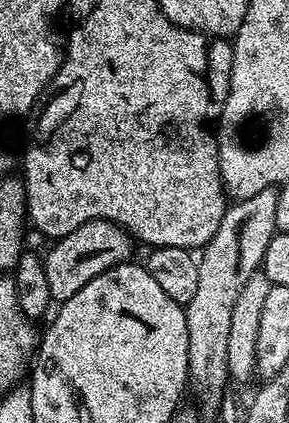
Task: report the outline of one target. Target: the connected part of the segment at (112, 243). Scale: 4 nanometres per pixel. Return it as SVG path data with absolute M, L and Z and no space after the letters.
M92 219L77 226L75 230L60 237L48 254L44 255L44 266L50 294L56 303L66 301L77 294L91 280L115 265L126 263L135 247L130 234L110 220Z

